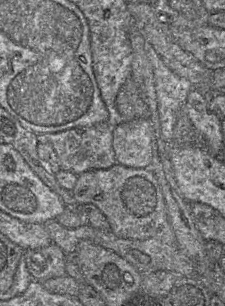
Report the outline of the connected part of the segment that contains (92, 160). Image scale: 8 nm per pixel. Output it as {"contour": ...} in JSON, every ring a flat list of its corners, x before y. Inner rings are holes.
{"contour":[[107,122,78,126,55,133,40,133,37,134,37,140,39,143,52,145,59,160,60,170,76,175,92,170,109,169,117,163,112,147,112,127]]}

